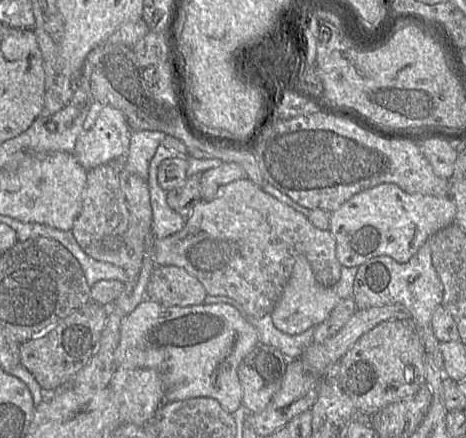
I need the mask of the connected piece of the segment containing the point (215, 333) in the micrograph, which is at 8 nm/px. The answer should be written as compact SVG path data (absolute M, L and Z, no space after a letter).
M145 298L121 321L114 365L156 370L162 382L163 402L211 397L232 414L242 405L238 367L258 343L255 327L229 304L181 307Z

